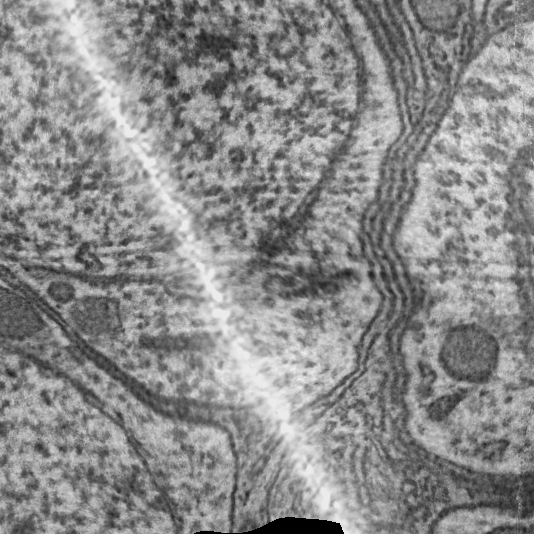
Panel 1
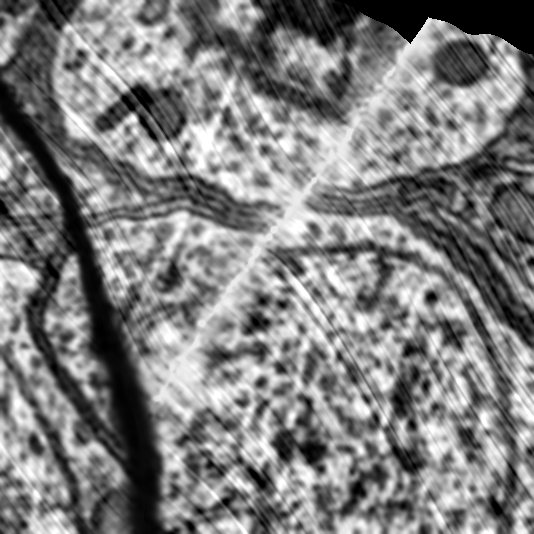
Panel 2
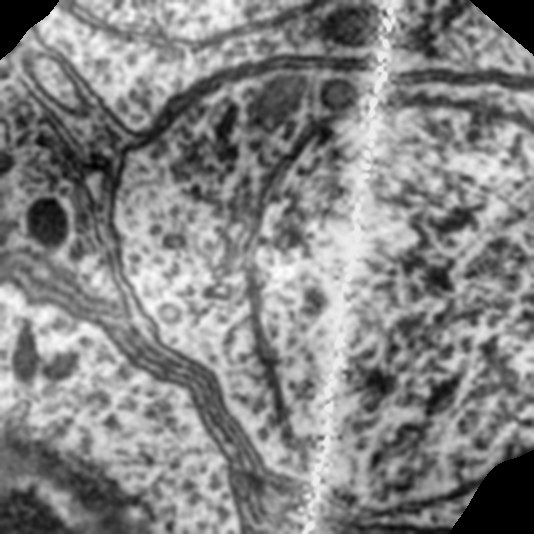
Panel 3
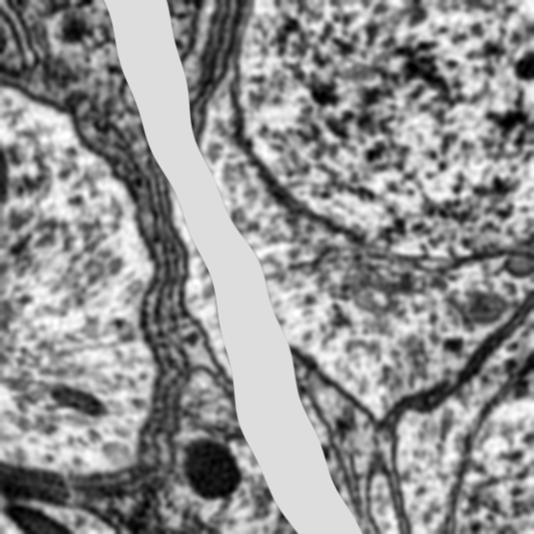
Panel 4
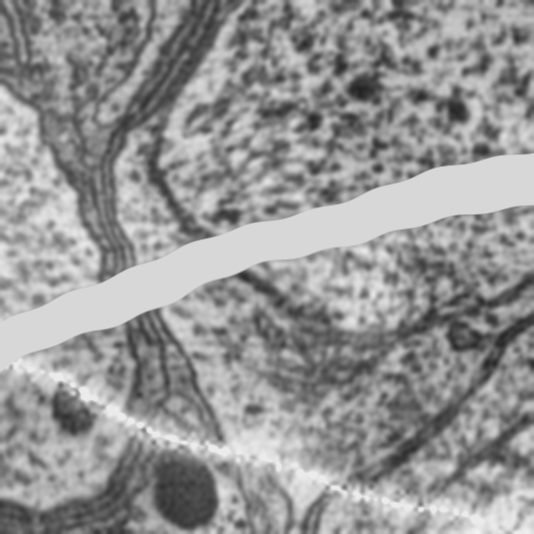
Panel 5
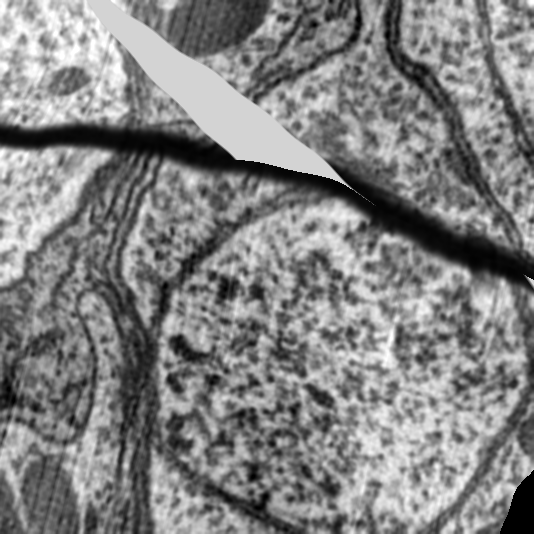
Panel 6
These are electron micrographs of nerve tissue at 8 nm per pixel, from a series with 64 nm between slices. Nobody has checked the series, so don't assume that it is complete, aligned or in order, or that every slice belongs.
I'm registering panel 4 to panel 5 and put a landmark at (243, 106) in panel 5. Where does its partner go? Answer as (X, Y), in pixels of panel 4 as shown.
(296, 82)

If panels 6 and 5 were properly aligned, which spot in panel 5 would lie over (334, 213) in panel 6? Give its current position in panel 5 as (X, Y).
(352, 308)

